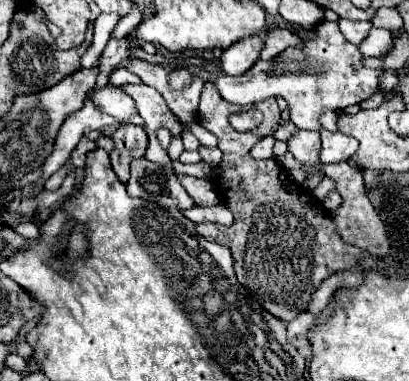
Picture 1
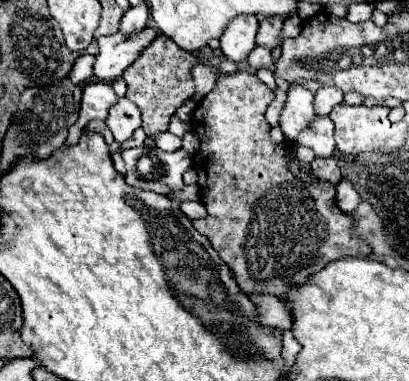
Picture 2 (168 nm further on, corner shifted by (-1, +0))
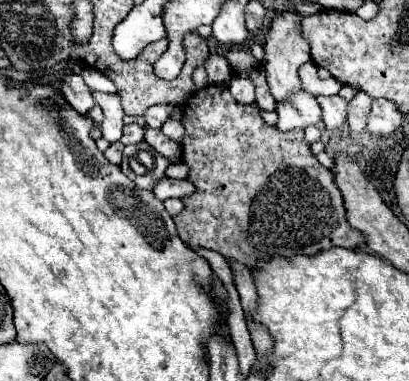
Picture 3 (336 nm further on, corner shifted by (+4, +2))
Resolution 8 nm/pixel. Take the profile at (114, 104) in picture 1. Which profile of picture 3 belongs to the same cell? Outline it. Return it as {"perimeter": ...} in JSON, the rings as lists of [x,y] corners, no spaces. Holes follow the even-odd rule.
{"perimeter":[[[69,73],[63,77],[63,85],[61,85],[63,97],[65,101],[79,113],[79,115],[87,115],[97,103],[93,99],[91,89],[87,87],[87,83],[83,81],[81,75],[77,73]]]}

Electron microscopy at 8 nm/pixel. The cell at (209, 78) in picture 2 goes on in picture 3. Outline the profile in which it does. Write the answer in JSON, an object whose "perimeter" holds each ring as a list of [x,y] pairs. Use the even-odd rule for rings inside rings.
{"perimeter":[[[211,55],[205,65],[203,65],[205,73],[207,73],[207,83],[215,83],[215,85],[229,85],[233,73],[231,73],[231,67],[229,67],[229,61],[221,55]]]}

